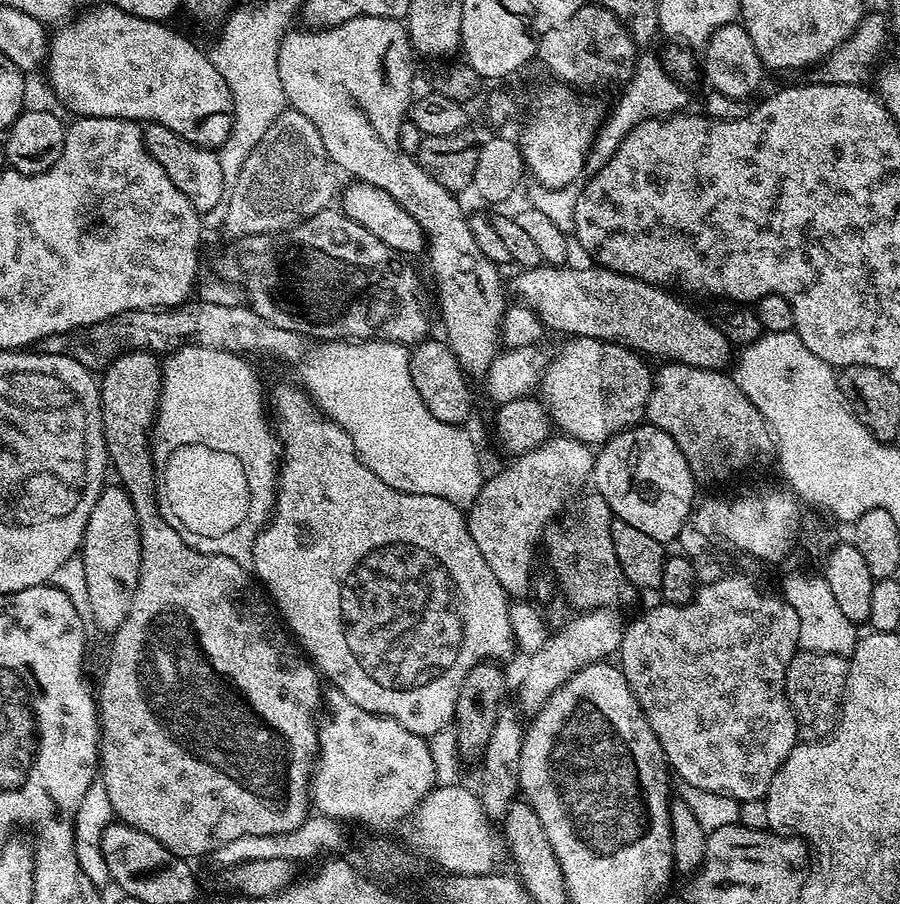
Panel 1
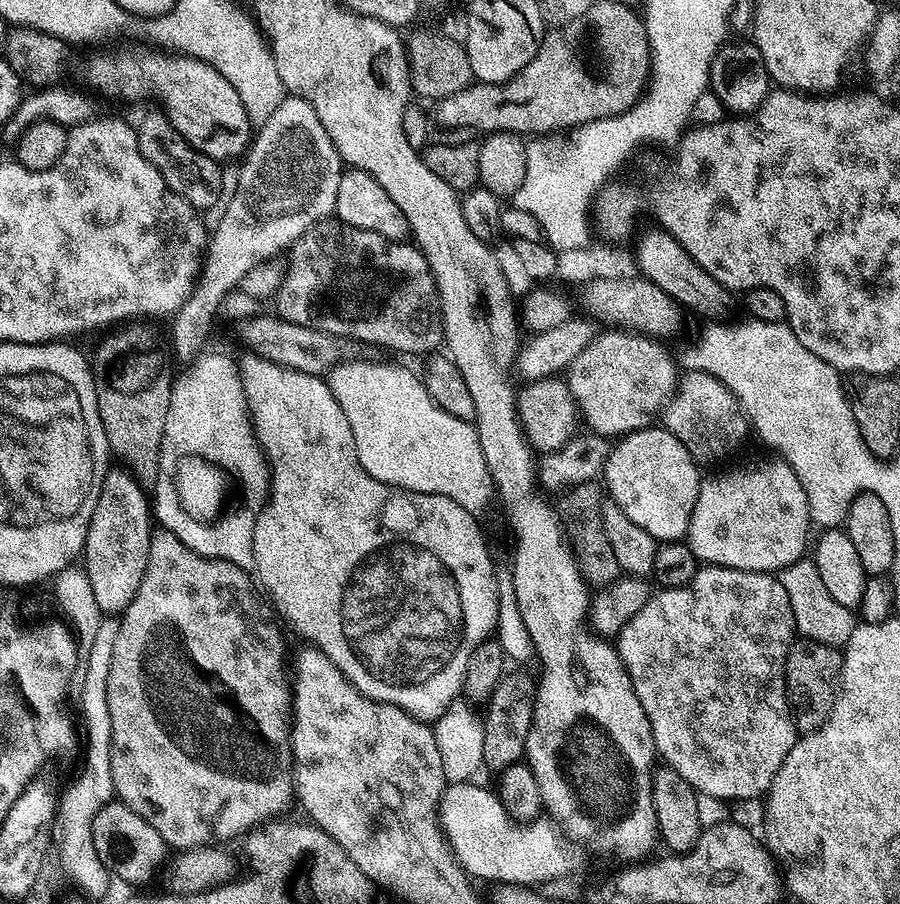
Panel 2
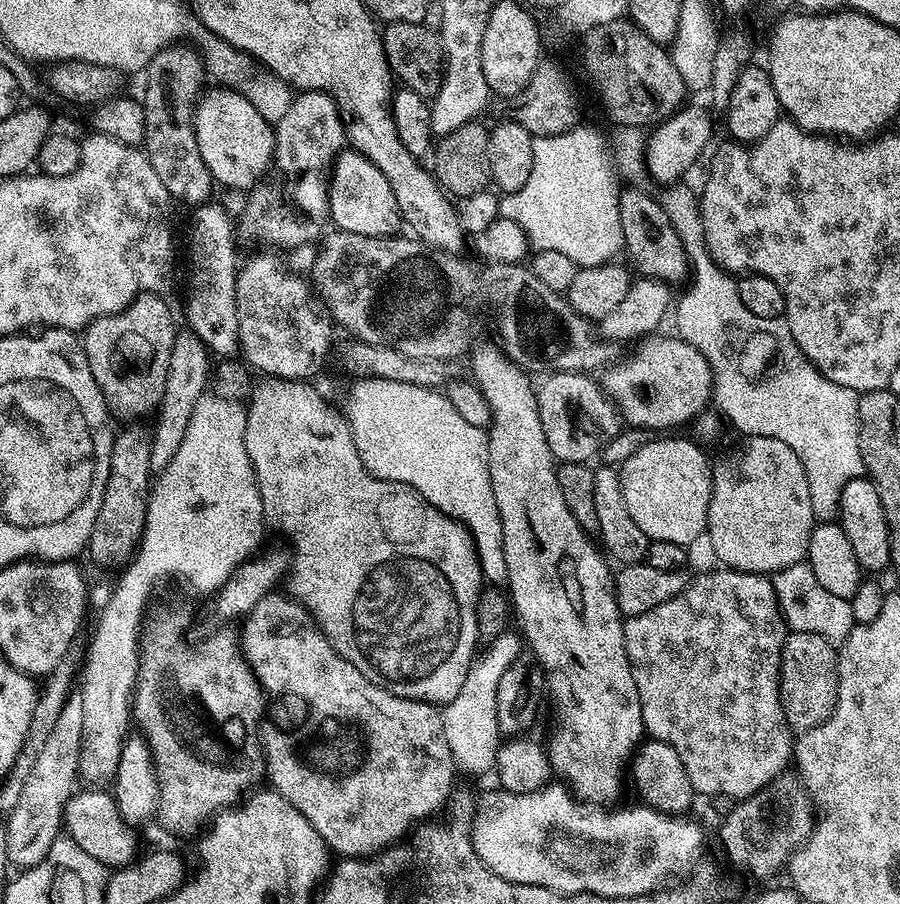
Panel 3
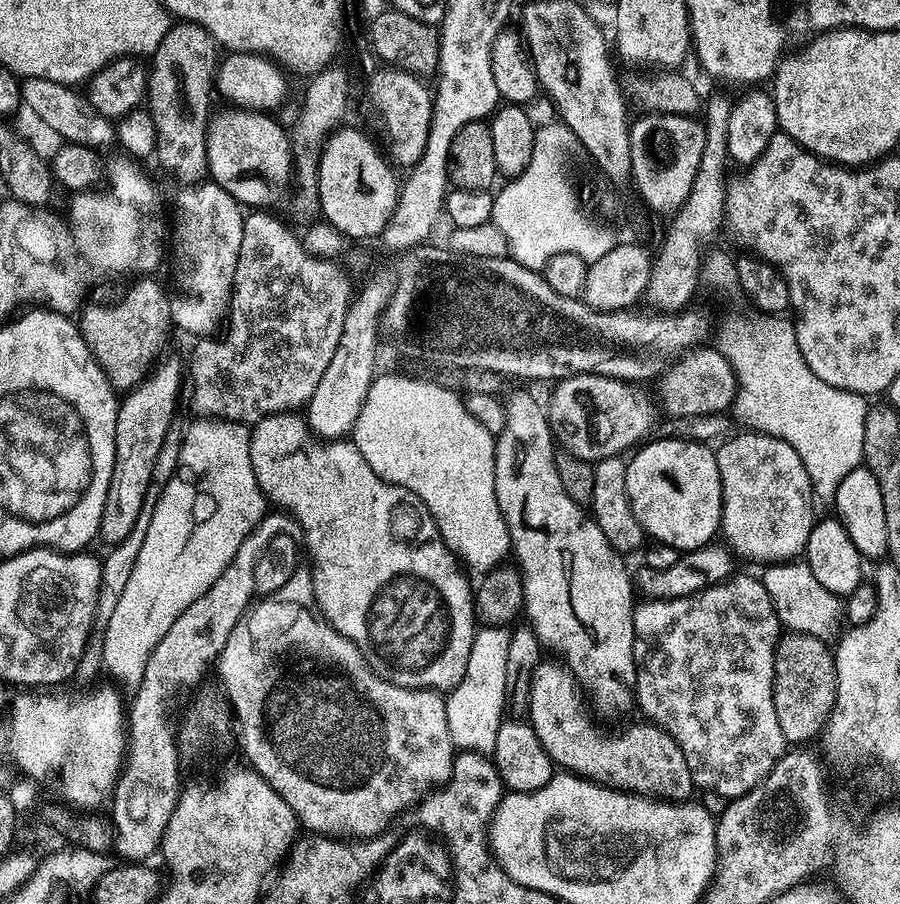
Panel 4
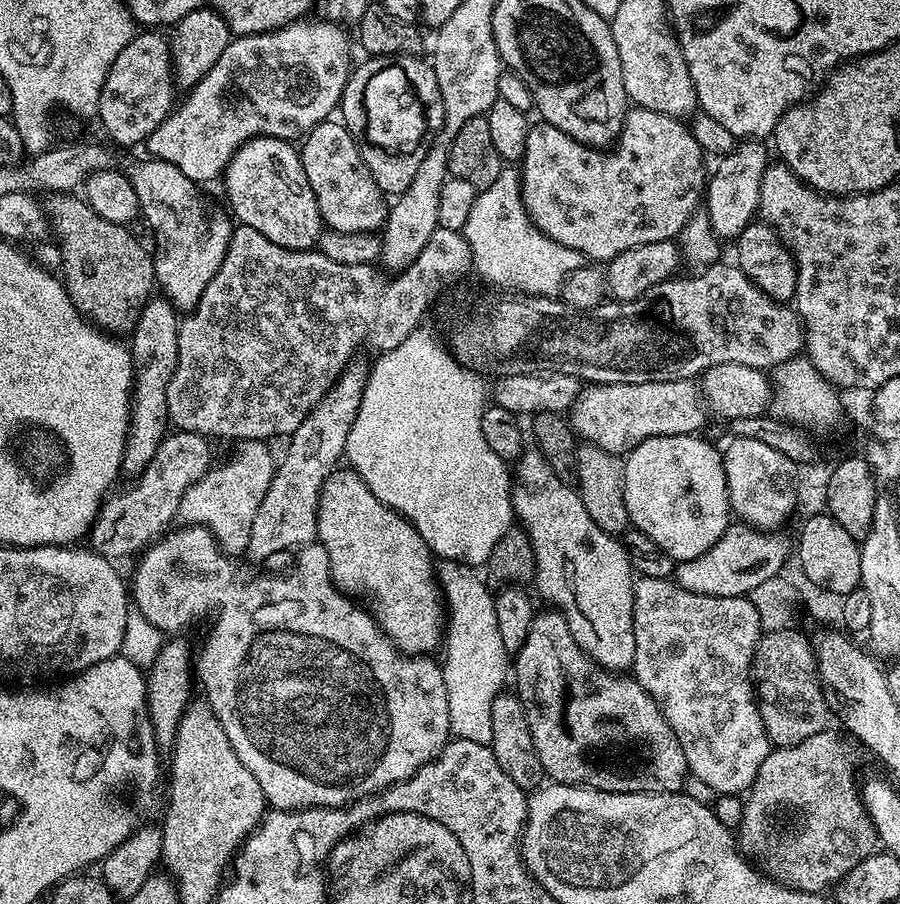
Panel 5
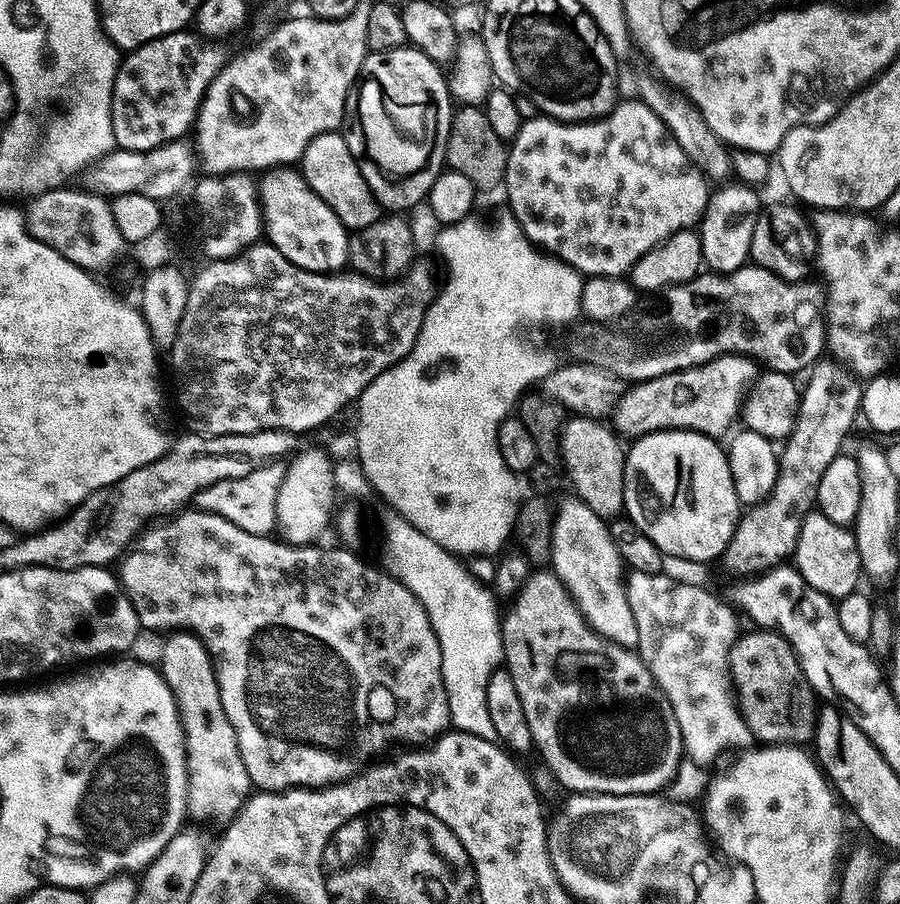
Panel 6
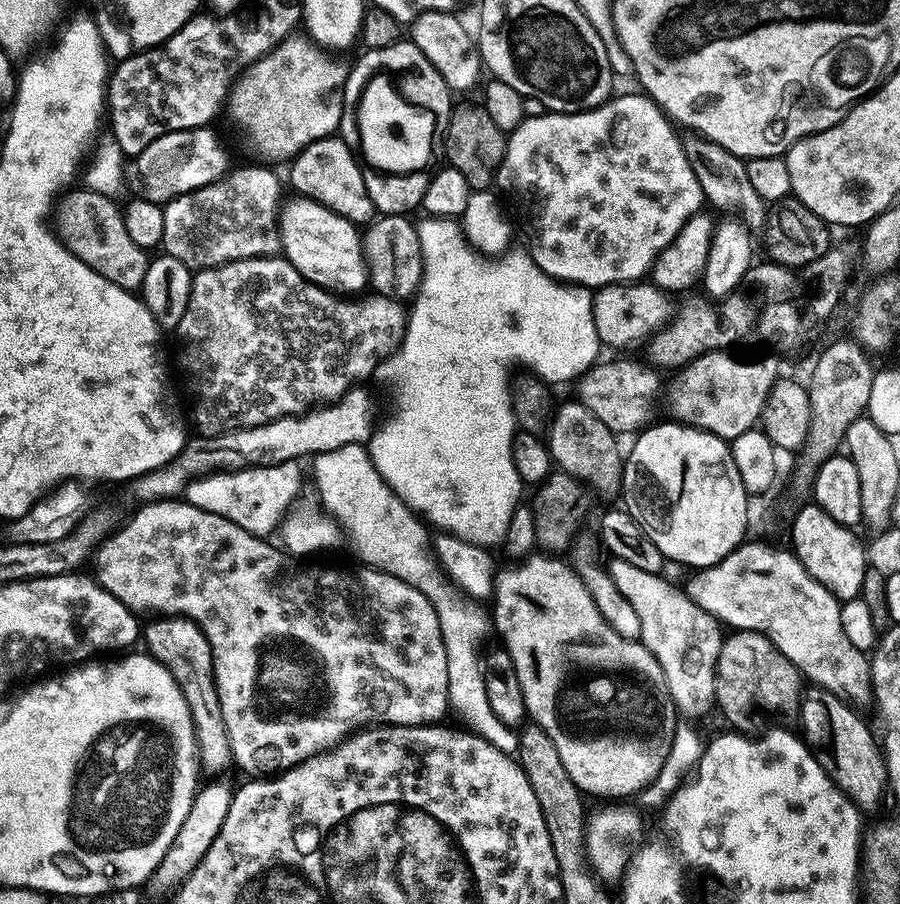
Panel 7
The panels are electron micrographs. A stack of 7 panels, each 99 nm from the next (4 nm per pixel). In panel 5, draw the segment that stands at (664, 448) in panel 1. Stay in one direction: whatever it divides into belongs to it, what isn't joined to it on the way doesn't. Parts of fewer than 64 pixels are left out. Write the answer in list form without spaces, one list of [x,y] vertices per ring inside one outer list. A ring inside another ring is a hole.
[[[696,434],[649,436],[624,460],[624,497],[631,527],[654,538],[674,562],[710,550],[730,523],[724,457],[719,447],[700,438]]]

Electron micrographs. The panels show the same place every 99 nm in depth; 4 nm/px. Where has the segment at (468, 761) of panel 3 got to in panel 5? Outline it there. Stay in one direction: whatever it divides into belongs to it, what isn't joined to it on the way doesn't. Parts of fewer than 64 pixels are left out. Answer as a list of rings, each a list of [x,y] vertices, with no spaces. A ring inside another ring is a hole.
[[[445,560],[439,565],[438,579],[440,582],[440,591],[444,593],[444,603],[446,605],[446,627],[444,629],[444,638],[442,641],[442,653],[444,652],[444,660],[442,659],[442,667],[444,670],[444,681],[446,682],[446,702],[450,702],[450,726],[452,727],[451,735],[457,740],[465,740],[466,742],[478,742],[479,744],[491,745],[492,735],[494,734],[494,726],[490,722],[490,705],[493,704],[494,698],[505,687],[504,679],[510,676],[510,653],[502,646],[502,637],[498,634],[498,618],[494,615],[494,596],[490,591],[489,585],[482,579],[475,567],[460,564],[456,560]]]

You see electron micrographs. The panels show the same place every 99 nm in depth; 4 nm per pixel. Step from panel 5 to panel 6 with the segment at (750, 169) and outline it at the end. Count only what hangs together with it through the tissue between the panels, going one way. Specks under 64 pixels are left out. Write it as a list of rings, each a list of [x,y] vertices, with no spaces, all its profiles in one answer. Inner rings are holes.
[[[733,183],[709,195],[707,210],[698,226],[705,265],[718,273],[733,272],[743,267],[749,259],[750,241],[753,237],[757,216],[762,208],[759,192],[751,185]]]

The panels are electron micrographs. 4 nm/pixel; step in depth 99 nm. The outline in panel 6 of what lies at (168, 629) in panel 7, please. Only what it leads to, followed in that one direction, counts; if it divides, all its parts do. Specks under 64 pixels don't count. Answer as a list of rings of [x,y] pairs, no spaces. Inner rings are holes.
[[[173,631],[165,640],[168,641],[160,648],[158,671],[176,699],[188,749],[187,815],[196,820],[227,822],[244,807],[253,782],[246,774],[234,726],[230,726],[230,718],[226,718],[226,710],[222,710],[212,659],[208,657],[200,637],[192,635],[191,631]]]

